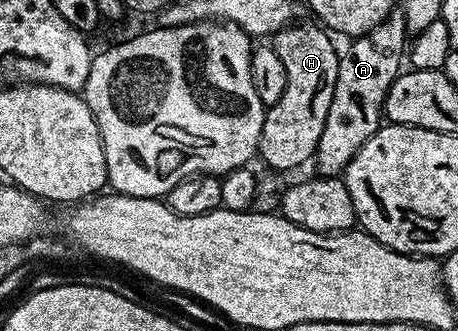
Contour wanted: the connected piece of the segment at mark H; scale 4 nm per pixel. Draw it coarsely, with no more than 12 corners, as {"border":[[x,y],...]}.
{"border":[[326,28],[274,34],[285,95],[263,114],[268,169],[312,160],[337,87]]}

